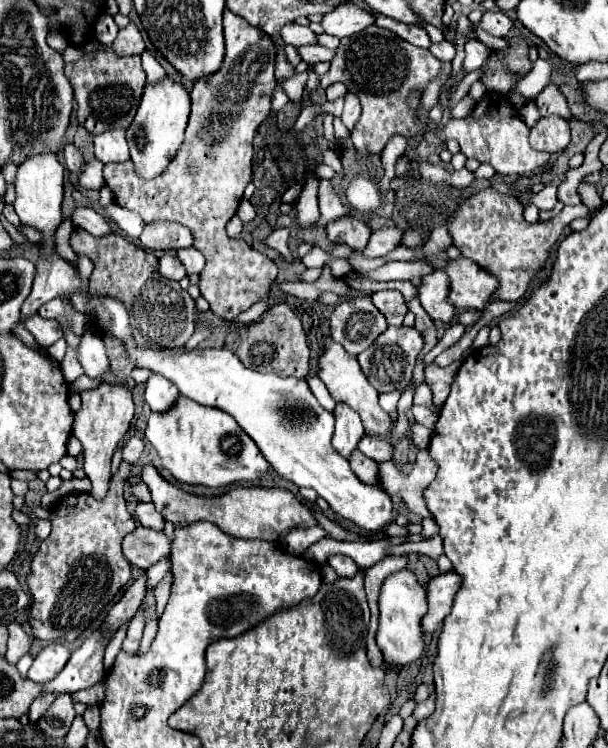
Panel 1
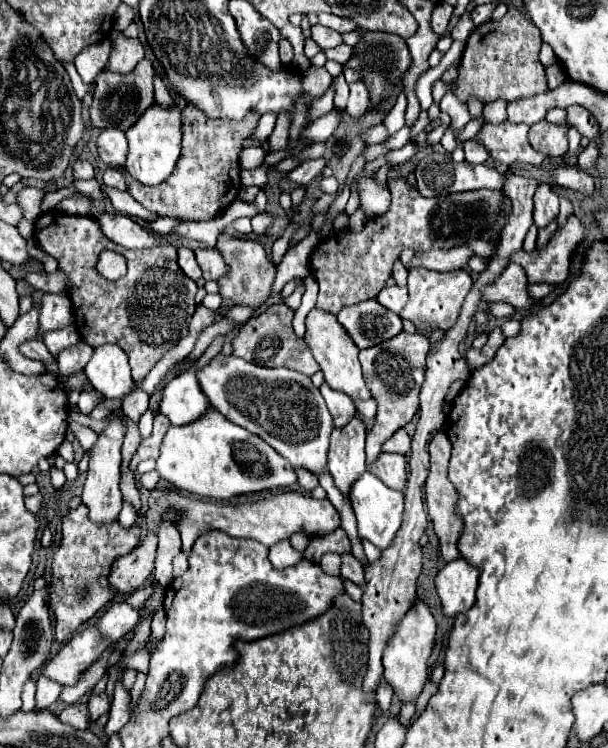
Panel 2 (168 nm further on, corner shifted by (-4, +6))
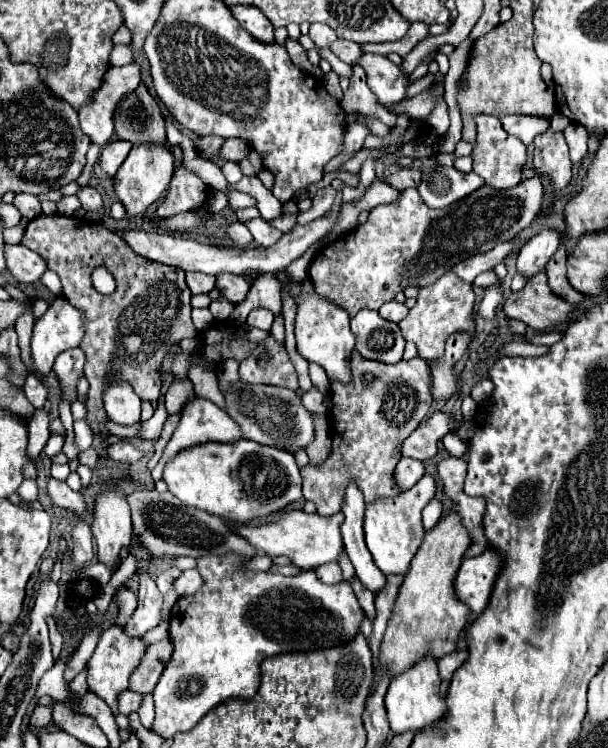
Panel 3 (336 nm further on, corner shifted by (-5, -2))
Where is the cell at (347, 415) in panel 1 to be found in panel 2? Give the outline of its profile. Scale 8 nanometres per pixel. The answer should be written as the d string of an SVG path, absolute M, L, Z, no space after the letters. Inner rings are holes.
M354 416L346 426L338 428L330 436L328 468L338 490L348 496L352 482L366 472L366 424L360 416Z

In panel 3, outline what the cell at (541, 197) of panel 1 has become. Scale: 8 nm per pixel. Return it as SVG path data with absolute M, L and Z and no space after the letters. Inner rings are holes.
M551 228L541 230L519 252L519 256L517 256L517 272L525 280L529 280L533 274L545 272L545 266L547 266L549 258L555 254L557 248L559 248L557 232L551 230Z

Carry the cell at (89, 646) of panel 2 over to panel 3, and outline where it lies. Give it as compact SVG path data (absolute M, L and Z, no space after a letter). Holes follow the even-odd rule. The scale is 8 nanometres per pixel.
M111 626L107 628L103 634L101 634L101 640L95 648L95 654L89 658L87 662L87 670L89 670L89 676L87 676L87 684L89 684L89 690L95 692L99 698L103 698L107 702L107 706L111 708L113 716L115 716L115 722L119 728L131 732L131 724L129 724L129 718L125 714L119 712L119 706L117 706L117 700L119 700L119 694L129 690L129 676L137 670L137 666L141 664L145 652L147 652L149 644L143 640L143 638L131 638L127 632L123 632L121 628L117 626Z

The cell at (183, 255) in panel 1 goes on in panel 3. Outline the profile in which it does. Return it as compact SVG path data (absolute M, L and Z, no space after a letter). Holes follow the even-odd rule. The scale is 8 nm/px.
M219 274L217 288L221 290L221 296L227 298L231 304L241 304L251 290L251 280L237 274Z

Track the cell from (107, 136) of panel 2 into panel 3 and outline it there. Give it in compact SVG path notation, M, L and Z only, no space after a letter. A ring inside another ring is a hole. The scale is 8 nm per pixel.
M111 140L109 144L105 144L101 150L101 162L99 162L103 172L113 176L119 170L119 166L125 162L131 146L133 144L125 142L125 140Z

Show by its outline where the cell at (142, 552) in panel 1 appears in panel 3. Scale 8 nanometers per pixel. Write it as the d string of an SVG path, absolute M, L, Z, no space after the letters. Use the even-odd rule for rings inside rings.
M119 588L117 590L117 606L119 606L119 614L117 614L113 624L123 628L137 608L137 596L129 588Z

